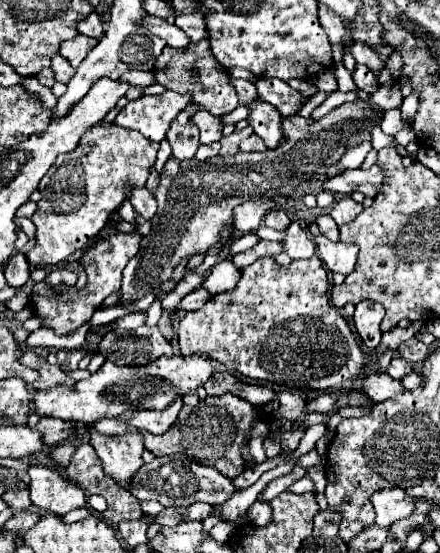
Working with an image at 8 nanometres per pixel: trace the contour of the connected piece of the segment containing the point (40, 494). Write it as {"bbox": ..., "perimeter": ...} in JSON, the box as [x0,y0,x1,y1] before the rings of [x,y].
{"bbox":[28,466,85,516],"perimeter":[[[31,466],[28,473],[31,476],[31,502],[41,514],[53,512],[63,516],[85,506],[85,492],[77,484],[63,478],[55,468]]]}

